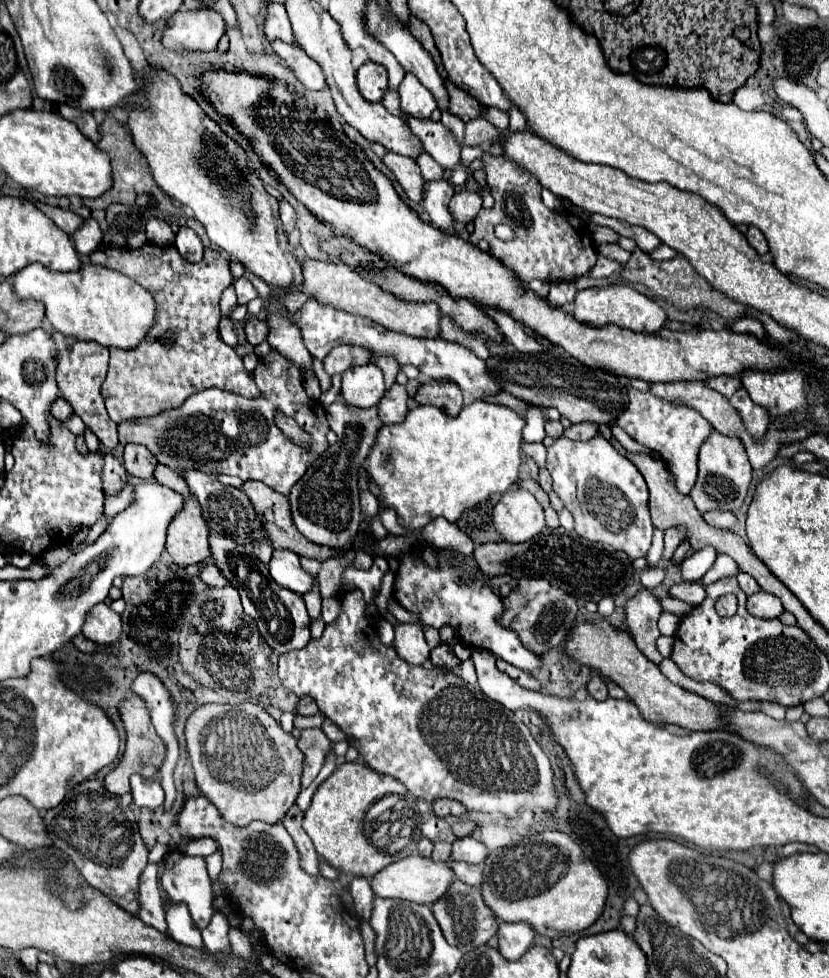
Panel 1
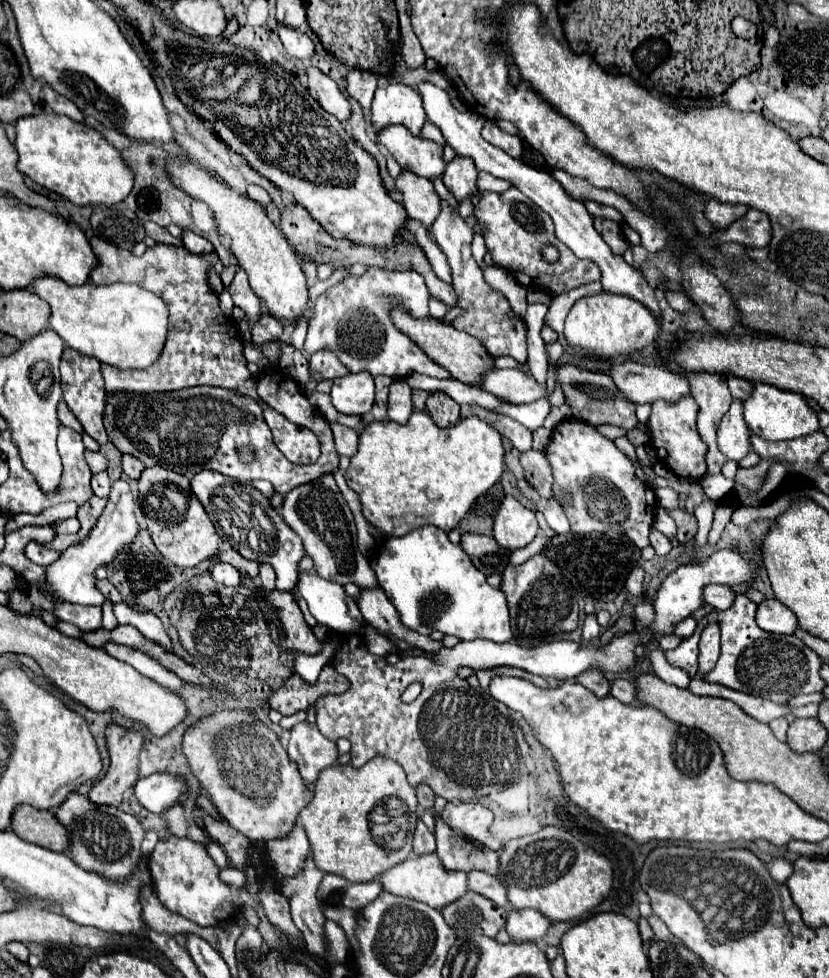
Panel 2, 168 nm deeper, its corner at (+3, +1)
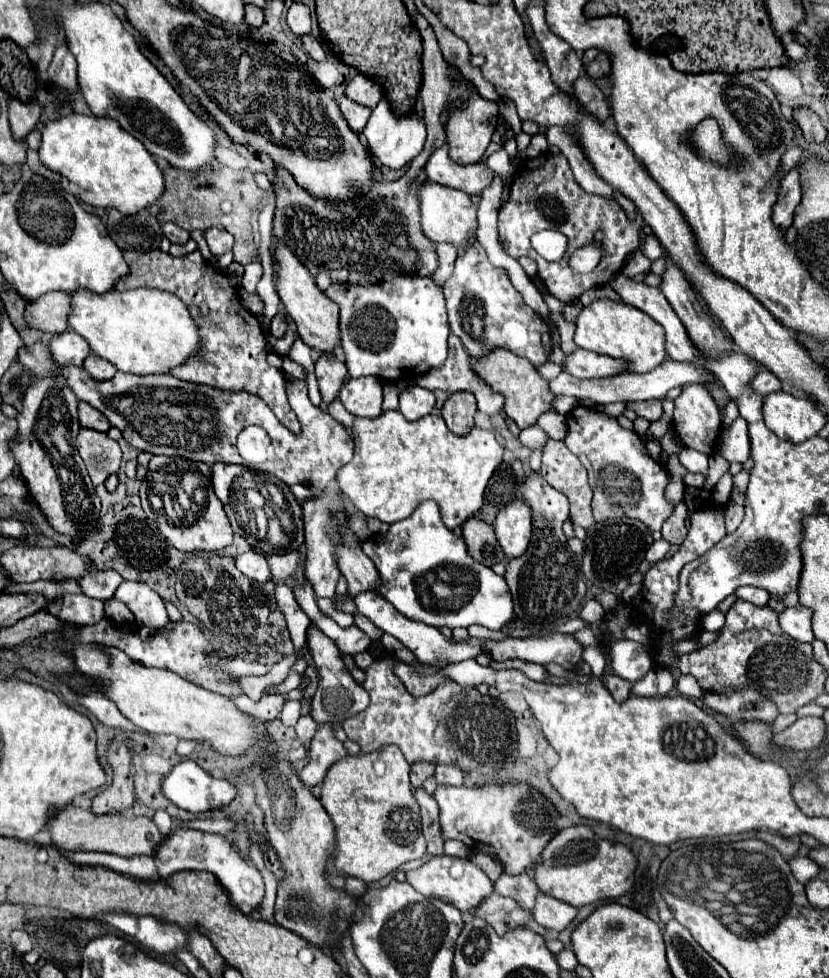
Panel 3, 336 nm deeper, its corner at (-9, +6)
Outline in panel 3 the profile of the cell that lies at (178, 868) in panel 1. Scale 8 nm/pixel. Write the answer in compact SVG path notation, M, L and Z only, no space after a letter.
M180 830L180 834L170 834L162 842L154 860L156 860L158 874L162 878L170 876L174 872L182 872L182 870L212 872L220 880L220 884L230 890L232 904L238 906L244 914L254 912L262 904L264 882L262 882L260 872L252 864L248 864L240 856L240 852L222 834L206 834L206 832L198 832L198 830Z

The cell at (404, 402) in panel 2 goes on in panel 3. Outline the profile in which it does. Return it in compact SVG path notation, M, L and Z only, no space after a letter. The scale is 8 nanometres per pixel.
M414 384L414 386L406 388L404 392L400 392L400 408L398 410L408 420L420 420L434 410L434 404L436 404L436 396L430 390Z

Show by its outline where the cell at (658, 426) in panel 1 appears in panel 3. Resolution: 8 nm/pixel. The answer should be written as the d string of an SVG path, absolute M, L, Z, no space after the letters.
M688 384L674 400L674 406L672 428L680 436L682 444L710 454L722 426L722 414L712 394L706 386Z

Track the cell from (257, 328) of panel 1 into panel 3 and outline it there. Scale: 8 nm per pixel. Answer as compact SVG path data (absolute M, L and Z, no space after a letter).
M278 312L274 318L272 318L272 324L270 324L270 334L274 338L282 338L286 334L286 328L288 328L288 322L286 322L286 316L282 312Z

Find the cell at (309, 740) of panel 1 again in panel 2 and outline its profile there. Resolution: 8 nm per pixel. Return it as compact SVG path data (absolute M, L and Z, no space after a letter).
M298 723L290 731L288 755L298 763L304 783L312 785L324 767L330 767L338 759L336 743L320 735L312 723Z

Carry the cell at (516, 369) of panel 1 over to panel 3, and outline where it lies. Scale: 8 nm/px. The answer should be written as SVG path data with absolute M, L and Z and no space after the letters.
M660 400L632 402L632 404L628 404L628 408L636 410L638 416L642 416L642 418L646 418L646 420L650 420L650 422L654 422L654 420L658 420L658 418L662 416L662 402L660 402Z

